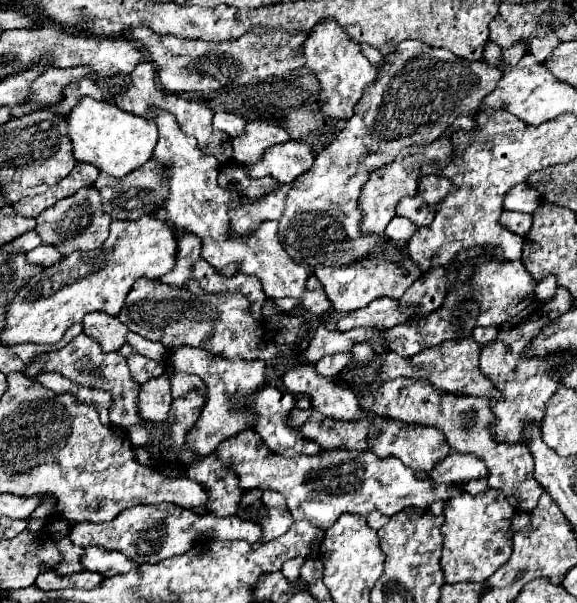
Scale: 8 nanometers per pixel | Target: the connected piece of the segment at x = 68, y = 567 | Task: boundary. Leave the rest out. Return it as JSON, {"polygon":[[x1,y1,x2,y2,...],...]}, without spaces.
{"polygon":[[62,537,62,541,56,541,56,543,58,543,58,549,62,553,62,561,58,565,54,565,56,573,58,575,68,575,68,573,80,573,80,571,84,571,82,563,80,563,84,549,76,547,68,537]]}

